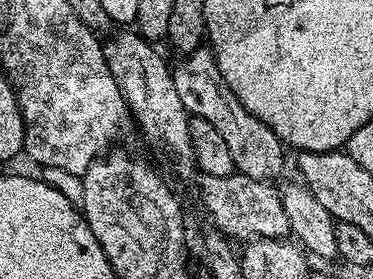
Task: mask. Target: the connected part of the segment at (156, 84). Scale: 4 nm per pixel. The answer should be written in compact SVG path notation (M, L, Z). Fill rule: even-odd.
M119 30L112 44L103 44L103 53L109 70L121 90L129 109L132 121L139 123L141 131L147 135L151 144L156 144L171 159L171 164L187 176L193 172L193 146L189 138L191 116L181 106L181 97L177 95L177 86L173 86L172 67L167 64L152 41L146 40L135 30Z

